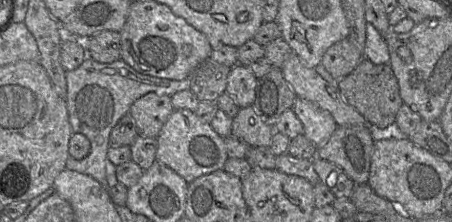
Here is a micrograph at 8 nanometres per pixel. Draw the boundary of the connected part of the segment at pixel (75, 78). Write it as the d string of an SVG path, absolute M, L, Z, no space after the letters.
M87 57L75 70L66 71L66 81L66 104L73 133L85 135L90 141L91 149L81 160L74 159L69 154L65 168L93 177L106 189L110 133L117 122L129 113L131 105L149 92L172 96L179 91L190 89L190 79L170 80L143 75L122 59L112 63L99 63Z

